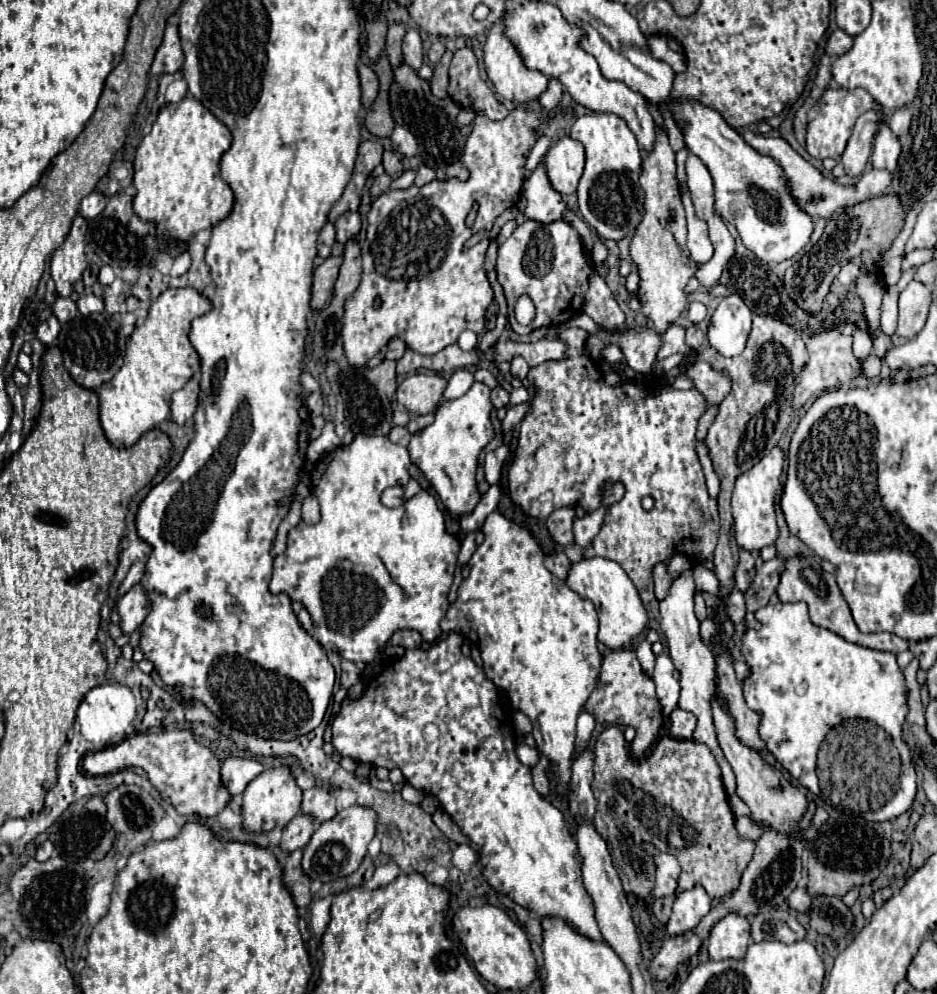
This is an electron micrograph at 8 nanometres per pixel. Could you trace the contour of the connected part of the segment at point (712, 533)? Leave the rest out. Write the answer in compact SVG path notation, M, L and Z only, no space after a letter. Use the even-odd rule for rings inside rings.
M564 329L558 339L562 339L566 343L566 353L562 359L558 361L544 361L536 367L530 369L528 373L528 383L534 385L534 395L530 399L530 409L526 413L526 417L522 419L520 423L520 433L518 433L518 445L516 445L516 453L514 453L514 461L510 465L510 471L508 471L508 491L510 491L510 497L516 505L520 505L524 509L524 513L532 515L532 517L540 517L540 519L546 519L550 515L550 511L556 511L560 507L584 507L588 513L596 511L598 507L604 507L602 503L602 491L604 491L604 485L610 483L610 481L620 481L626 489L624 497L614 503L614 505L608 505L606 507L606 517L604 517L604 525L600 529L600 533L596 535L596 539L592 541L592 545L584 551L586 557L604 557L604 559L612 559L616 561L624 571L626 575L632 579L632 583L636 585L638 589L638 595L644 603L652 601L654 599L654 587L652 587L652 567L656 563L664 563L668 561L670 557L678 555L678 553L684 553L688 557L692 557L692 561L696 563L702 563L706 565L708 569L712 569L712 551L716 547L716 541L718 541L718 527L720 527L720 521L718 521L718 505L714 499L710 499L708 491L706 491L706 481L704 481L704 473L702 473L702 467L700 467L700 461L698 461L698 455L696 455L696 425L698 425L698 419L700 415L706 411L706 403L704 403L704 397L696 391L696 389L690 389L690 391L678 391L678 389L672 389L668 383L662 383L658 377L648 377L648 379L642 379L640 383L636 381L628 381L628 383L620 383L616 387L608 387L602 379L602 373L598 369L598 365L586 355L586 339L588 339L588 333L584 329ZM650 495L654 499L654 509L652 511L644 511L642 509L642 499Z

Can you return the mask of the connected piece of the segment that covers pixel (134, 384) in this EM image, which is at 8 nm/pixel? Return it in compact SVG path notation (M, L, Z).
M192 287L166 289L152 301L144 323L128 337L124 365L98 389L100 423L114 447L132 447L146 431L168 419L172 393L200 369L200 359L188 341L190 321L210 309L210 301Z

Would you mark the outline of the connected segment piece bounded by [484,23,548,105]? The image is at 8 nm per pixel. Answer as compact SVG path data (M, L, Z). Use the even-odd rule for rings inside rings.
M496 23L490 29L488 39L486 39L486 45L484 45L484 65L486 65L488 79L494 83L496 93L500 97L512 99L512 103L516 103L516 105L534 101L534 99L538 99L546 91L548 77L542 75L540 71L528 71L528 67L524 67L520 55L516 55L516 49L512 47L512 43L508 43L508 39L504 37L502 31L504 31L502 23Z

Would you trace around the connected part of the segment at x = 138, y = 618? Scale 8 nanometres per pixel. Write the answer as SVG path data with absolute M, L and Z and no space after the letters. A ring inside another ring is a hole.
M140 583L118 599L116 609L120 615L122 633L126 635L134 633L144 621L144 617L148 615L148 599L144 599L144 591L140 591Z

